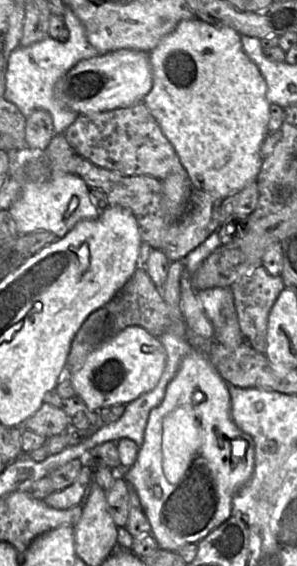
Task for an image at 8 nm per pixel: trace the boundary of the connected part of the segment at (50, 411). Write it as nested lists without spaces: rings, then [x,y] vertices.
[[[43,403],[41,408],[23,424],[22,430],[31,430],[50,438],[61,434],[70,423],[70,417],[60,408]]]

